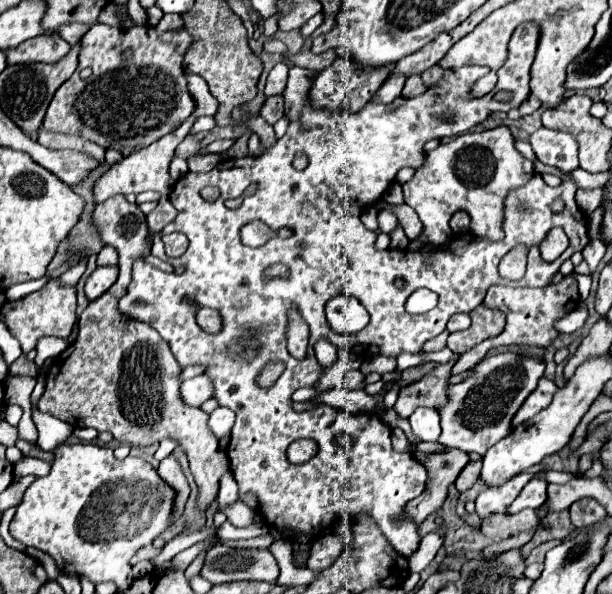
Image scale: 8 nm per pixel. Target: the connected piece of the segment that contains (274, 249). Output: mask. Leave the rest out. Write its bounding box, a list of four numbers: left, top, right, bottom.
[118,24,590,556]

